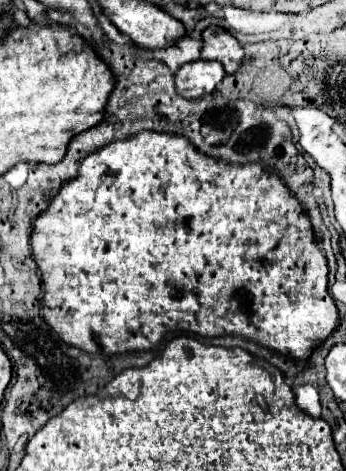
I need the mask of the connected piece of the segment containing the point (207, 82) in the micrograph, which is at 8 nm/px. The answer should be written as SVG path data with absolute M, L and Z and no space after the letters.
M196 60L188 62L178 68L174 74L176 90L182 98L202 98L206 94L212 94L222 78L226 76L224 66L216 60Z

